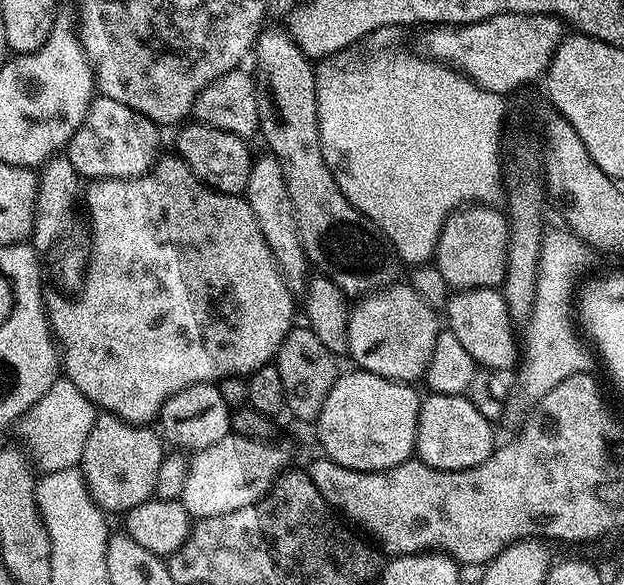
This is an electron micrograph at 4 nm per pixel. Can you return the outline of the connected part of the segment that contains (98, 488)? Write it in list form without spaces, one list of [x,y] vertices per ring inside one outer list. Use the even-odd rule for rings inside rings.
[[[109,412],[99,413],[92,424],[80,469],[92,500],[104,512],[122,516],[127,510],[136,508],[136,504],[144,504],[154,497],[156,471],[164,457],[164,439],[157,429],[150,429],[154,428],[133,426]]]

